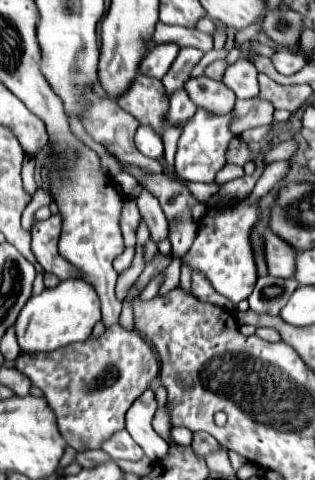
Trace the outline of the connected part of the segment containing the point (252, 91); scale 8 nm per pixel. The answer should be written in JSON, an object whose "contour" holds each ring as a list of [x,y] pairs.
{"contour":[[[239,59],[235,61],[223,75],[223,83],[235,91],[239,99],[249,99],[259,95],[259,83],[257,83],[259,71],[255,69],[251,59]]]}

